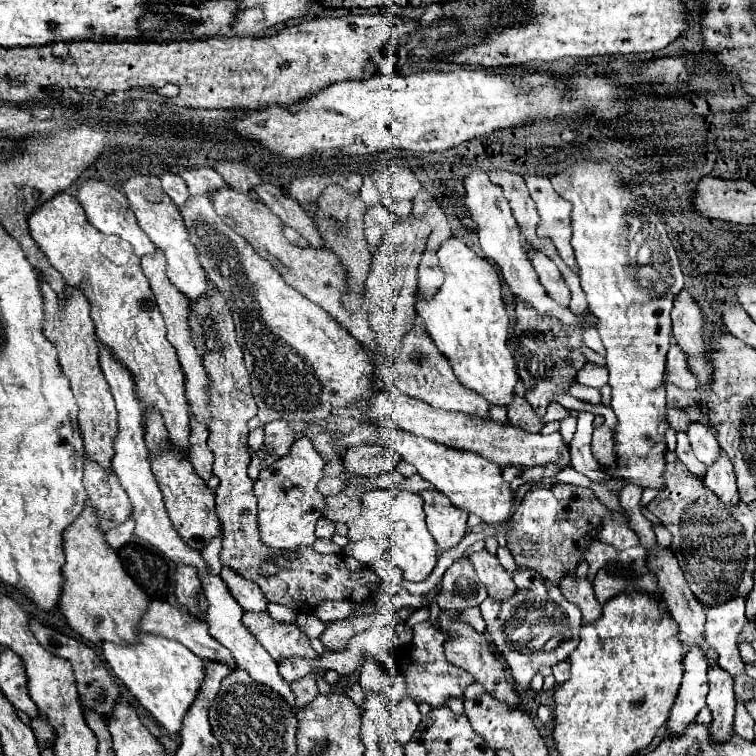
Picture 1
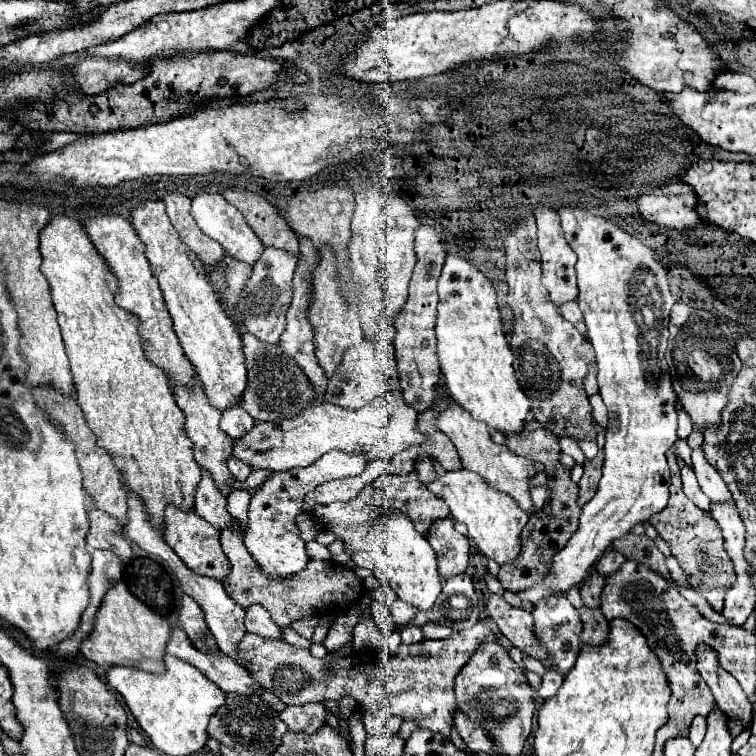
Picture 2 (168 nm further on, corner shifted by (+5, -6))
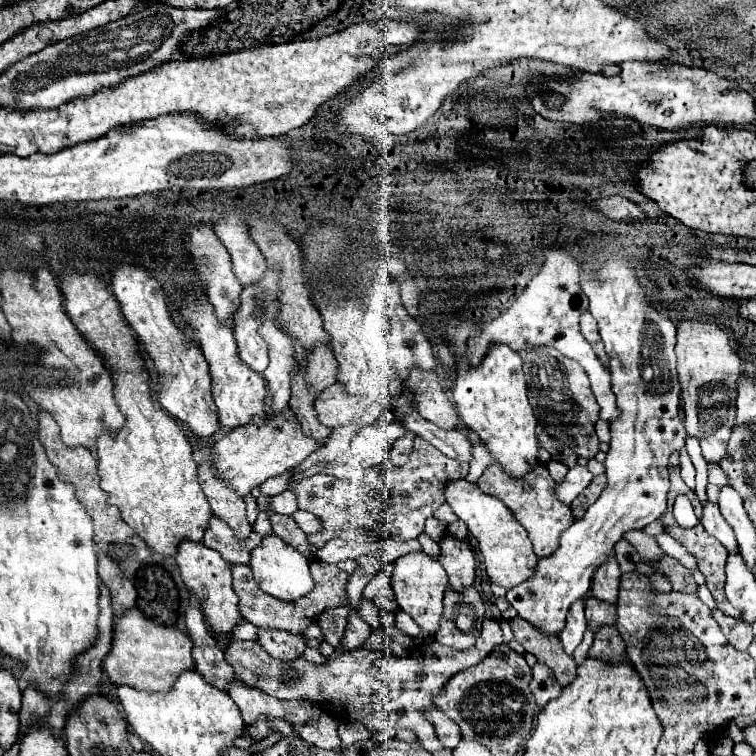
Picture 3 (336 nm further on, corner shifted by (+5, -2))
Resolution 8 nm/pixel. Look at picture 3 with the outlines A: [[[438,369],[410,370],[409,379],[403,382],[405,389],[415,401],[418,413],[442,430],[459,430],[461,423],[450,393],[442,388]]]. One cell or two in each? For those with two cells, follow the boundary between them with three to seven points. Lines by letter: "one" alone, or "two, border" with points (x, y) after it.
A: one

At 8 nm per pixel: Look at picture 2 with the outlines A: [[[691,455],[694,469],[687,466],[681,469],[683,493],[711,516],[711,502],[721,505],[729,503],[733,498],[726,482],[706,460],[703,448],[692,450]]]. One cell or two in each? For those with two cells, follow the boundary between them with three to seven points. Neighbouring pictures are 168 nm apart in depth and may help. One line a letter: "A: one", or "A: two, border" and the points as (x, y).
A: two, border (693, 469), (692, 472), (701, 491), (711, 501)

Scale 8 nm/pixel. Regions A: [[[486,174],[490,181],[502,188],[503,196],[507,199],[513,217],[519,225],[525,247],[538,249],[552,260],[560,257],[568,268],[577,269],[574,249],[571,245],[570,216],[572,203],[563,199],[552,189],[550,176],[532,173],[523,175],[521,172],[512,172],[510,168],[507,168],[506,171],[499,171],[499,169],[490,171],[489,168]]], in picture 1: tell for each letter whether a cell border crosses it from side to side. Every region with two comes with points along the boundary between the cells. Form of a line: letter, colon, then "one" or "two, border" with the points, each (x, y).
A: two, border (524, 175), (526, 189), (539, 217), (537, 234), (547, 237), (559, 256)

